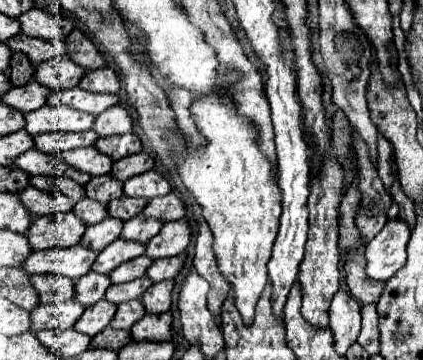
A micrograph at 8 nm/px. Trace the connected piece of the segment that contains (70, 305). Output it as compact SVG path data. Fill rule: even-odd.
M63 301L63 303L49 303L49 305L37 305L31 315L31 331L43 331L44 329L71 329L75 321L85 311L83 305L77 305L77 301Z

